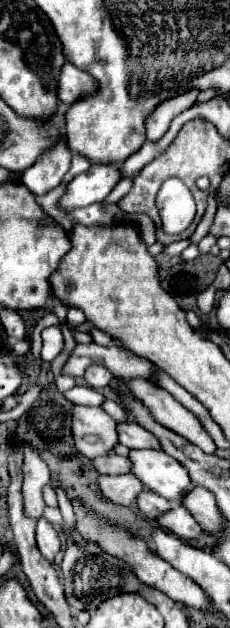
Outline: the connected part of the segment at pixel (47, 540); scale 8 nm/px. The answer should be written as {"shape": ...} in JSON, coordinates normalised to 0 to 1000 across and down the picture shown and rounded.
{"shape":[[[178,823],[161,833],[161,871],[204,893],[230,893],[265,874],[257,849],[230,842],[230,836],[196,823]]]}

